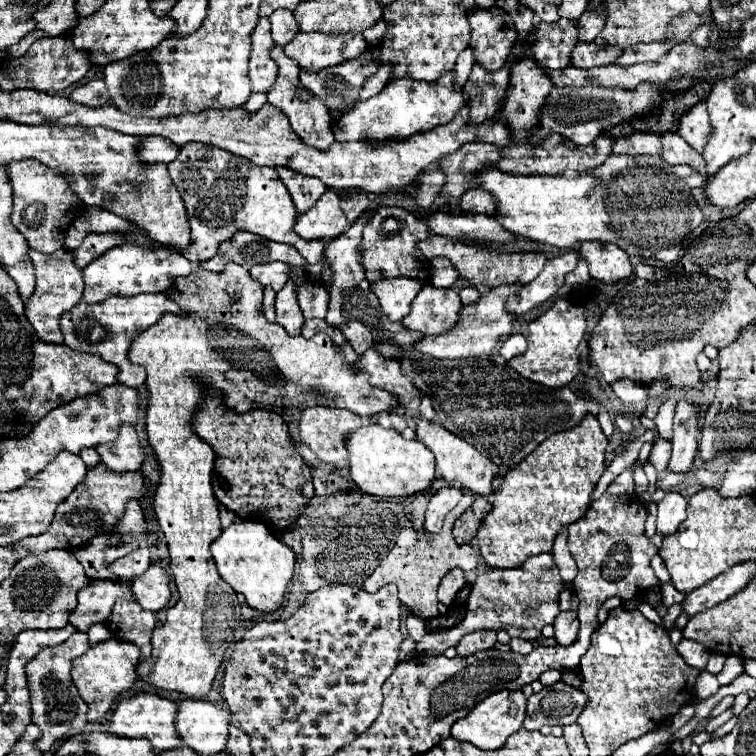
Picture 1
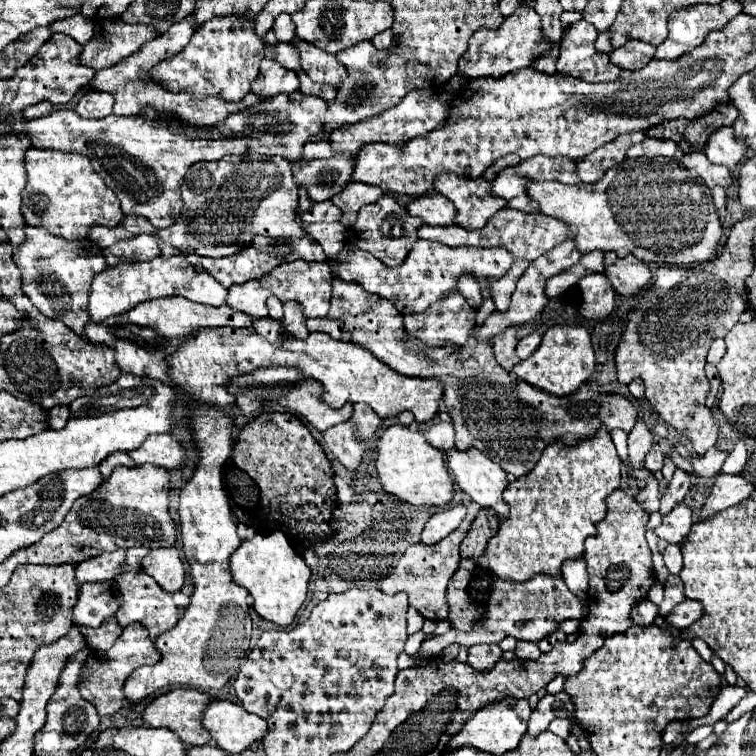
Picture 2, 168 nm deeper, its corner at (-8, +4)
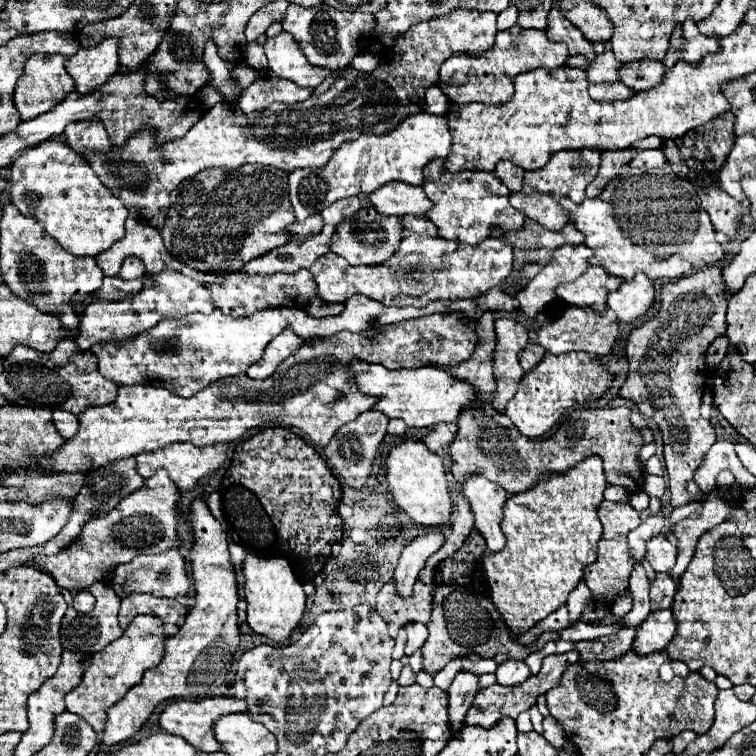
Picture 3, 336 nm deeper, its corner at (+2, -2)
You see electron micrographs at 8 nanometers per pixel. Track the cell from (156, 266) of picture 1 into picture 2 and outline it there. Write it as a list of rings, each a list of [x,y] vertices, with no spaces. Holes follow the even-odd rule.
[[[179,253],[167,259],[149,259],[149,261],[123,261],[119,259],[117,265],[107,267],[101,275],[93,279],[91,295],[89,295],[89,315],[93,321],[103,321],[111,315],[125,313],[127,309],[133,309],[137,303],[157,299],[157,297],[169,297],[169,295],[183,295],[189,301],[205,303],[219,307],[225,303],[227,289],[219,285],[209,273],[195,273],[193,265],[187,261],[187,253]]]

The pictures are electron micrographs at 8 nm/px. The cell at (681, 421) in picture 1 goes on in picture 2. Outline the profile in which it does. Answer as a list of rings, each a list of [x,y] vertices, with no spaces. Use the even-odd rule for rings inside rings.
[[[677,469],[673,479],[669,481],[669,487],[667,487],[667,493],[661,497],[661,513],[669,513],[671,505],[675,505],[675,501],[683,501],[687,491],[691,489],[691,473],[683,471],[683,469]]]

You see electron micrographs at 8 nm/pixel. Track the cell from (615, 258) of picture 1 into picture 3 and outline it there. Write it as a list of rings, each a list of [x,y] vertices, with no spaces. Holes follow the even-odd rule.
[[[637,273],[633,281],[627,281],[617,291],[609,293],[607,305],[609,305],[609,309],[613,309],[617,313],[619,321],[633,323],[633,321],[645,317],[649,307],[655,301],[657,301],[657,295],[655,295],[653,283],[645,275]]]

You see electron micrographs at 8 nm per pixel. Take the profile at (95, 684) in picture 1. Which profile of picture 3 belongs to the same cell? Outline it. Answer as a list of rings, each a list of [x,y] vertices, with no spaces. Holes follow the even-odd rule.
[[[137,615],[133,623],[125,629],[123,637],[109,643],[105,649],[101,649],[97,655],[93,655],[91,665],[85,669],[83,681],[75,691],[65,695],[67,711],[79,715],[85,719],[97,733],[103,731],[107,709],[113,707],[117,701],[123,699],[123,695],[141,681],[143,673],[151,667],[157,667],[163,651],[165,651],[165,639],[167,633],[163,629],[163,621],[155,615]]]

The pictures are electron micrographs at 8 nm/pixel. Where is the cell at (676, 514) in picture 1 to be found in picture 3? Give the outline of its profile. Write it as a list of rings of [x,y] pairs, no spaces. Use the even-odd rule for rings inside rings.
[[[657,535],[653,541],[649,541],[647,551],[649,551],[647,561],[653,567],[653,571],[657,571],[657,573],[669,573],[673,569],[677,549],[675,549],[675,545],[671,545],[665,539],[665,535]]]

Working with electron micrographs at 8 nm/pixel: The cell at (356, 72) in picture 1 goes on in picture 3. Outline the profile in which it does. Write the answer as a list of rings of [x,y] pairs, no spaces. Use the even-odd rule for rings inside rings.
[[[281,31],[279,35],[267,39],[265,43],[265,55],[269,61],[269,69],[283,79],[289,79],[301,87],[317,87],[331,71],[325,71],[321,67],[313,67],[297,41],[291,33]]]

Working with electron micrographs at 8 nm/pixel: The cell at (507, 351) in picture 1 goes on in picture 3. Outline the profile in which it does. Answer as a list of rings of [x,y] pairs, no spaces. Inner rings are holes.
[[[531,343],[531,347],[525,347],[523,351],[521,351],[521,367],[525,369],[525,371],[531,371],[541,359],[543,359],[543,355],[545,355],[547,351],[543,349],[543,347],[533,347],[533,343]]]

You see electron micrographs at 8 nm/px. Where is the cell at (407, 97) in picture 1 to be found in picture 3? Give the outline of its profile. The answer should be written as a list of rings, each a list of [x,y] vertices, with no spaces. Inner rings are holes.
[[[417,113],[411,115],[409,119],[401,121],[397,125],[395,131],[385,133],[385,135],[361,135],[357,141],[349,141],[343,143],[339,151],[335,151],[333,159],[329,161],[329,165],[325,169],[297,169],[289,173],[289,199],[295,207],[295,215],[297,221],[307,219],[309,215],[321,213],[327,205],[345,199],[345,197],[355,197],[361,193],[373,193],[377,191],[381,185],[389,183],[389,181],[405,181],[409,185],[421,185],[423,181],[423,167],[425,163],[429,163],[429,159],[433,157],[445,157],[451,151],[451,133],[449,133],[449,125],[447,125],[447,115],[431,115],[431,113]]]

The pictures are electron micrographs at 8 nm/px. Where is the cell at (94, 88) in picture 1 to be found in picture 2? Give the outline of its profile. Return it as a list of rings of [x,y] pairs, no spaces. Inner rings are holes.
[[[89,91],[79,99],[75,111],[81,117],[107,117],[113,113],[113,103],[115,99],[111,97],[111,93]]]

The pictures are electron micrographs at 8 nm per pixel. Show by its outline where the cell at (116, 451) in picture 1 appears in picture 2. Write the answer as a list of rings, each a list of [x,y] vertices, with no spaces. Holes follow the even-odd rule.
[[[149,435],[141,447],[127,451],[135,465],[151,463],[165,469],[179,469],[185,463],[181,441],[173,435]]]

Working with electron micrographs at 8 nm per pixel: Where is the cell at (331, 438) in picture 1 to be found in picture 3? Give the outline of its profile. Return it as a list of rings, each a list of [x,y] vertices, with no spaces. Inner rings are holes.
[[[367,411],[367,413],[361,413],[355,421],[343,425],[337,435],[329,441],[329,445],[325,445],[325,461],[327,465],[333,469],[333,473],[349,487],[363,487],[365,481],[371,477],[371,471],[373,471],[373,461],[375,461],[375,455],[377,455],[377,449],[381,445],[381,441],[385,439],[387,435],[387,423],[389,423],[389,417],[383,415],[381,411]]]

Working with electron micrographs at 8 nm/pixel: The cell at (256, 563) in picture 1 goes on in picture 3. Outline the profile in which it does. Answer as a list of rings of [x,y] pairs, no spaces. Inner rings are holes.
[[[247,555],[245,573],[245,599],[247,599],[247,625],[263,637],[273,639],[275,643],[285,643],[291,631],[299,625],[305,613],[305,593],[301,583],[295,579],[295,573],[287,559],[283,557],[255,557]]]

